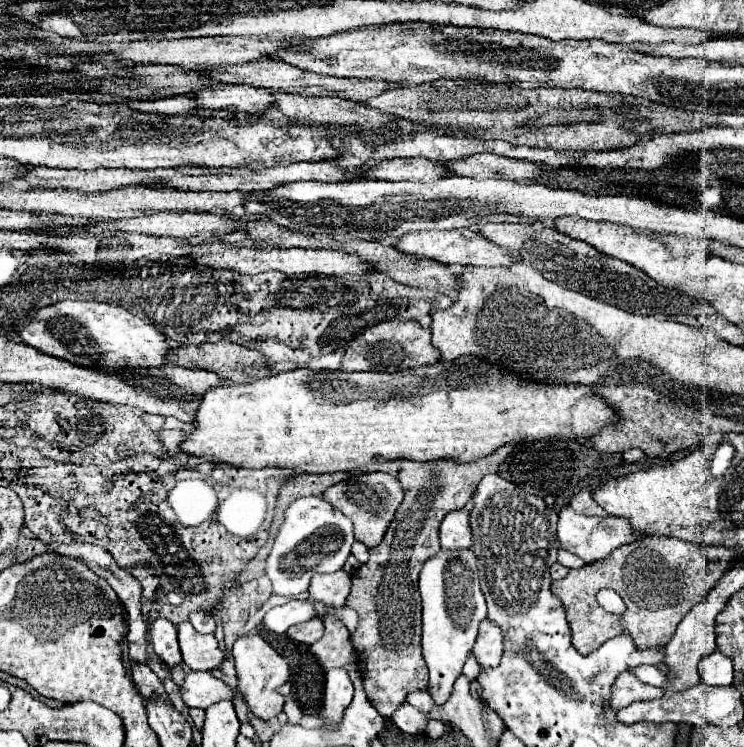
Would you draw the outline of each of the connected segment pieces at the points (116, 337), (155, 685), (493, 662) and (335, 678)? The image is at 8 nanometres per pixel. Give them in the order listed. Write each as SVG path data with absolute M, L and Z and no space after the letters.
M62 300L52 306L38 308L32 322L20 328L20 338L24 344L64 358L80 366L96 368L146 368L160 366L164 354L170 350L164 334L142 318L130 314L122 306L104 304L104 302L80 302L80 300Z
M132 662L132 680L134 680L134 686L138 688L140 696L146 700L150 696L162 696L164 700L168 698L166 692L164 692L164 686L162 682L158 680L158 676L148 668L148 664L142 664L142 662Z
M490 618L482 620L482 626L478 628L478 638L474 644L474 654L480 666L498 666L502 656L502 628L496 626L496 622L490 622Z
M332 668L326 672L326 688L324 688L324 716L326 726L336 726L350 706L354 694L352 680L344 668Z

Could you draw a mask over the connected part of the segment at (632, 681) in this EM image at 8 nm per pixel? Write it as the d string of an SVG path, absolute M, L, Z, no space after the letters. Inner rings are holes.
M622 672L614 686L612 686L612 698L610 704L614 710L622 710L626 706L630 706L632 702L642 702L642 700L656 700L662 698L664 690L656 688L656 686L648 686L644 682L640 682L634 674L630 672Z

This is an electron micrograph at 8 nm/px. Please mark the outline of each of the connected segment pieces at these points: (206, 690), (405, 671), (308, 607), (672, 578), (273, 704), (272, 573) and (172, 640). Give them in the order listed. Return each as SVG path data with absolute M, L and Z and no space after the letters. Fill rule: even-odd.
M190 670L184 676L184 682L180 686L180 696L186 706L190 708L208 708L210 704L218 700L232 700L234 692L230 686L226 686L222 680L214 678L210 672L194 672Z
M516 444L500 446L494 454L488 454L486 458L480 458L474 462L400 460L402 468L398 474L398 482L404 490L404 500L400 508L396 510L382 542L368 550L370 560L352 574L352 590L350 590L350 598L346 600L346 606L358 612L358 626L352 632L352 644L356 648L358 662L364 672L364 690L368 694L368 700L376 706L376 710L384 718L390 718L396 712L396 708L404 704L404 698L408 692L428 688L428 668L424 664L422 648L420 648L420 626L422 626L420 610L422 606L420 606L420 592L418 592L418 572L422 568L422 562L440 550L440 540L438 540L440 522L448 512L456 508L464 508L464 504L472 498L474 490L478 488L478 482L486 474L494 474L514 446Z
M288 600L282 606L270 608L266 612L266 616L262 618L262 628L276 632L276 634L284 634L292 624L300 624L306 622L310 618L316 616L316 610L310 602L302 602L302 600Z
M644 536L626 546L620 546L618 550L612 550L606 560L586 564L580 570L570 570L566 578L552 582L552 594L558 596L566 610L566 620L572 630L572 646L586 656L602 646L606 640L618 636L622 630L630 632L640 650L648 646L666 646L682 618L702 600L702 596L706 596L714 588L718 574L726 570L726 556L726 550L716 546L682 542L672 536ZM602 588L612 588L622 596L626 604L626 610L622 614L610 614L596 602L596 592Z
M260 634L238 638L232 646L232 656L236 662L238 694L248 704L252 714L264 722L270 722L278 714L282 714L284 696L278 692L278 688L290 680L288 662L284 658L280 658L280 654Z
M296 498L284 512L284 522L278 528L270 556L266 558L266 576L272 582L272 592L278 596L300 596L308 592L310 578L320 572L336 572L350 556L354 542L352 522L334 510L322 498Z
M156 618L150 624L150 644L154 648L154 652L168 664L178 664L182 662L180 656L180 648L178 648L178 640L176 640L176 626L170 624L170 620L166 618Z

